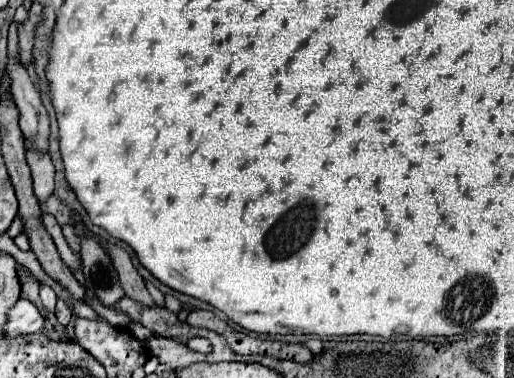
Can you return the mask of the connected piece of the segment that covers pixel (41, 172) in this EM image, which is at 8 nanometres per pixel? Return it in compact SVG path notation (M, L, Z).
M27 148L27 164L33 174L33 189L39 201L45 203L53 194L53 178L55 178L55 168L51 164L49 154L35 154Z

